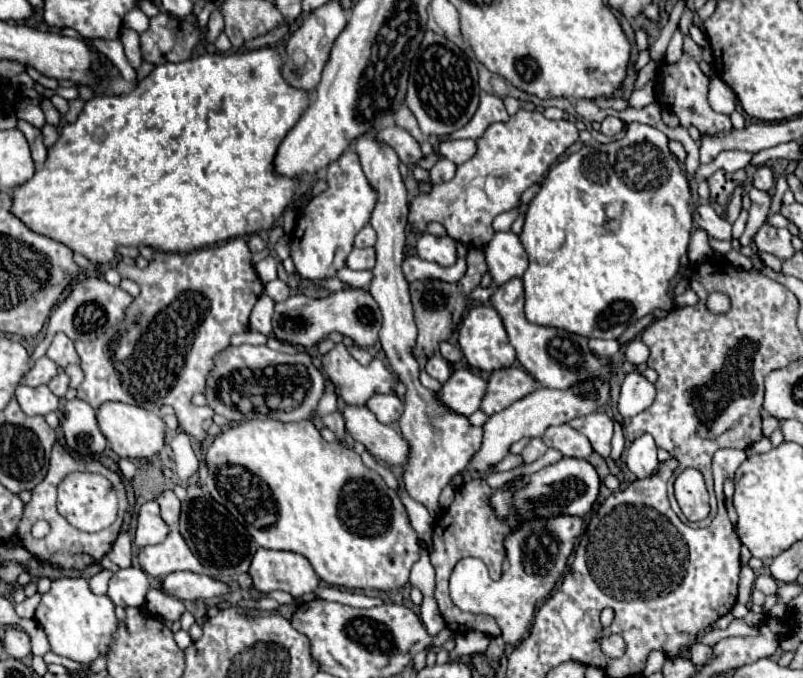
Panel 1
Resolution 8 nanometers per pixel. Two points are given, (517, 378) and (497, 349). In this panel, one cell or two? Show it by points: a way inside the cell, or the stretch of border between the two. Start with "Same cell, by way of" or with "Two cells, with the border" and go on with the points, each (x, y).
Two cells, with the border (487, 375), (490, 375), (493, 371), (498, 371), (499, 369), (506, 369), (507, 367), (517, 365)

